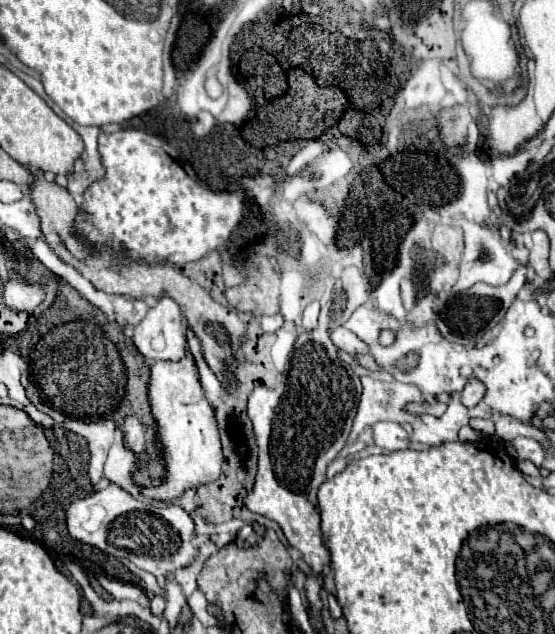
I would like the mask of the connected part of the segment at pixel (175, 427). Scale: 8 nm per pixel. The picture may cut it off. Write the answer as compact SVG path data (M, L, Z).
M185 355L179 361L161 361L151 367L151 381L149 381L149 399L151 399L151 413L157 421L161 451L165 455L165 469L167 479L159 487L145 487L143 495L151 499L171 501L185 493L191 485L211 483L221 473L221 441L215 411L209 399L203 393L199 383L197 365L191 355Z

